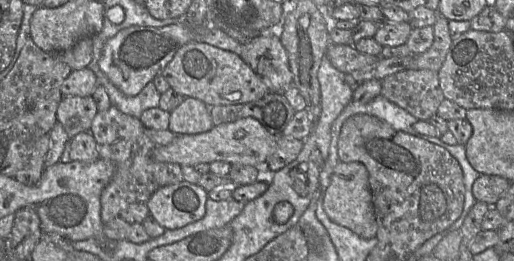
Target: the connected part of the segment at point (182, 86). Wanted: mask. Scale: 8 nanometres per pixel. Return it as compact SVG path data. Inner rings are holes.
M192 41L181 46L161 74L174 91L185 97L196 98L209 107L249 103L270 92L264 79L255 73L240 55L203 42Z

